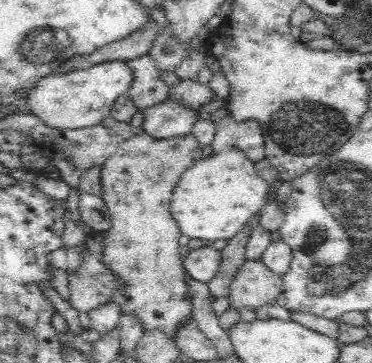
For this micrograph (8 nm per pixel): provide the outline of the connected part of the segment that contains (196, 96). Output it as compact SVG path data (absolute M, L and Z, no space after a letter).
M197 78L179 80L175 88L168 88L168 98L182 104L189 110L197 112L203 104L218 100L217 94L211 90L210 85L199 83Z

